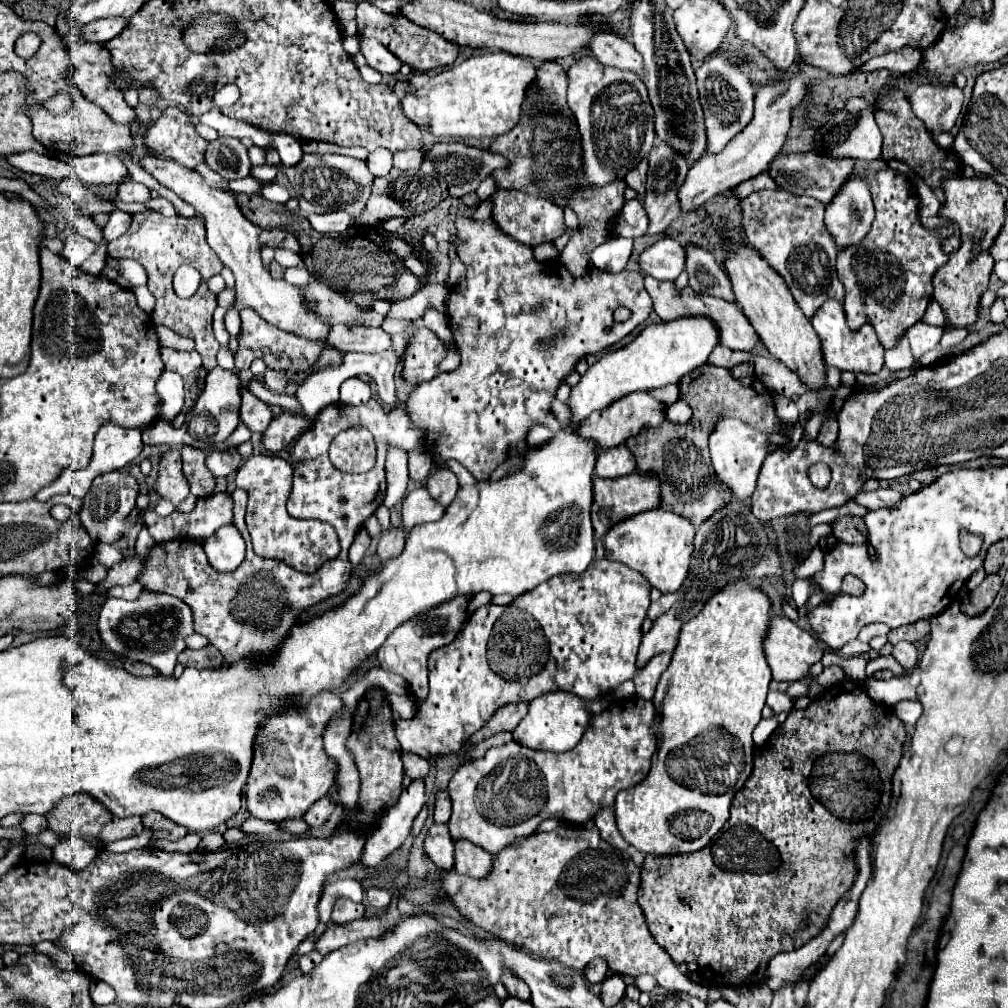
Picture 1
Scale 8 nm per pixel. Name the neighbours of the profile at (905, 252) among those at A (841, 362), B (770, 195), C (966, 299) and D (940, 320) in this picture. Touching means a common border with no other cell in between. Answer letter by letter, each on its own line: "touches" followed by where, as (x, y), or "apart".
A: touches (861, 325)
B: touches (838, 278)
C: touches (933, 277)
D: touches (925, 309)

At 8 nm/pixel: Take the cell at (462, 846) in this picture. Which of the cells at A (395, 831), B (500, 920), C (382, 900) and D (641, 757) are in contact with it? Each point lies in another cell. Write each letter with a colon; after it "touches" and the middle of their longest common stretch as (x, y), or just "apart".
A: apart
B: touches (475, 877)
C: apart
D: touches (475, 844)

